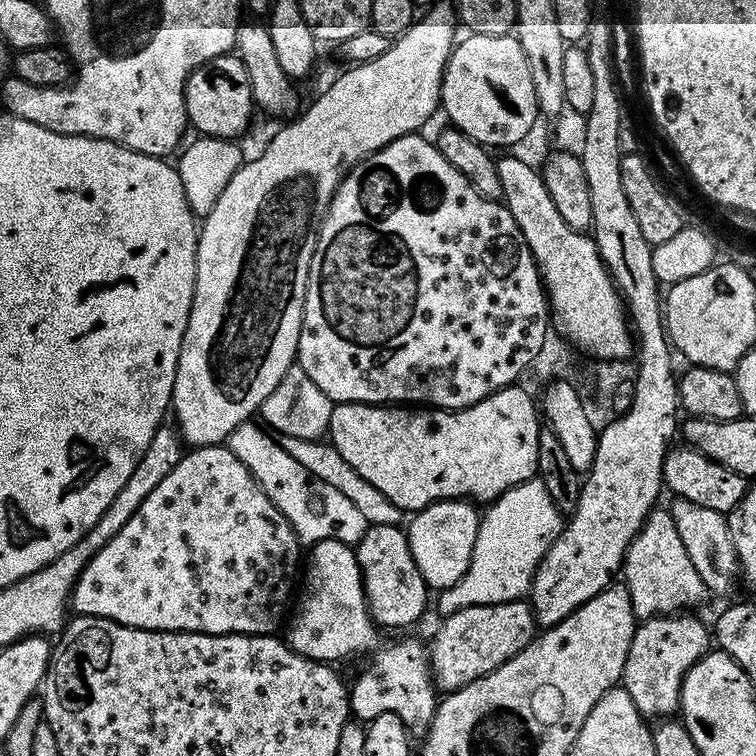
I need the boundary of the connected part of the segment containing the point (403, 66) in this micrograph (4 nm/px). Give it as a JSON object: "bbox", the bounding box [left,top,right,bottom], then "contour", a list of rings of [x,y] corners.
{"bbox":[170,4,458,445],"contour":[[[436,4],[424,17],[422,16],[413,19],[412,25],[403,34],[393,39],[390,50],[386,50],[386,54],[382,54],[365,64],[348,66],[348,69],[308,109],[305,107],[295,119],[285,123],[288,125],[265,146],[264,153],[261,156],[256,156],[253,160],[251,157],[247,162],[240,165],[240,169],[234,174],[234,178],[230,178],[226,190],[222,190],[218,202],[214,202],[214,210],[210,210],[210,214],[203,217],[198,228],[198,239],[196,241],[196,289],[194,290],[186,334],[178,354],[178,366],[176,367],[172,403],[170,405],[174,416],[176,412],[174,424],[185,445],[223,445],[229,434],[239,424],[249,423],[259,413],[261,406],[266,402],[266,398],[270,398],[270,390],[274,390],[274,386],[278,386],[278,382],[282,382],[282,374],[286,374],[286,370],[290,370],[297,363],[296,351],[298,350],[298,338],[304,321],[304,295],[308,285],[310,258],[316,249],[316,235],[320,232],[320,224],[324,221],[324,215],[328,212],[330,202],[334,198],[341,180],[344,179],[344,175],[347,174],[349,168],[359,164],[372,152],[378,151],[382,146],[386,146],[398,138],[419,133],[420,127],[441,107],[440,87],[444,81],[444,67],[448,65],[448,57],[452,55],[454,41],[457,39],[456,28],[458,29],[458,24],[454,19],[453,9],[449,5],[447,8],[444,4]]]}

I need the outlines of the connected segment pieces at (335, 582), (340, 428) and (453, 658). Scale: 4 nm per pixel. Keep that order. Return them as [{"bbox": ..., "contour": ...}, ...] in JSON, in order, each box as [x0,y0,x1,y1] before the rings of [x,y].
[{"bbox":[286,540,378,662],"contour":[[[319,540],[311,545],[310,552],[312,561],[308,564],[308,573],[302,576],[308,596],[302,597],[296,608],[296,617],[286,635],[287,643],[298,654],[325,662],[337,662],[355,652],[370,651],[376,644],[378,628],[368,612],[355,547],[337,540]]]},{"bbox":[326,387,542,510],"contour":[[[520,387],[503,388],[494,394],[490,394],[486,399],[474,406],[455,410],[417,410],[412,406],[381,406],[379,404],[336,404],[330,414],[330,426],[326,436],[338,450],[338,454],[342,454],[342,458],[346,458],[346,462],[350,462],[350,466],[354,466],[354,470],[359,476],[366,478],[366,482],[370,482],[370,486],[378,486],[378,490],[382,490],[382,494],[386,494],[386,498],[393,500],[401,510],[408,510],[408,508],[419,510],[439,500],[455,500],[457,498],[471,498],[476,502],[479,502],[478,500],[491,502],[506,490],[510,490],[514,486],[518,486],[536,476],[538,434],[542,430],[542,420],[538,415],[537,401],[535,404],[532,401],[531,394]]]},{"bbox":[430,599,538,692],"contour":[[[527,599],[505,604],[483,604],[459,608],[452,616],[439,621],[440,629],[430,643],[430,667],[437,689],[456,692],[462,686],[498,670],[537,635],[538,621]]]}]

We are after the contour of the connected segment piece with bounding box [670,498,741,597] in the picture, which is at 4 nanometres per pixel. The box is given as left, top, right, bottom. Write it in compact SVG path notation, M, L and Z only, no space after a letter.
M676 498L671 501L670 511L674 526L682 537L682 546L686 546L686 555L694 562L698 578L707 586L709 593L715 596L728 596L736 588L736 580L741 579L738 554L734 550L734 538L730 538L730 526L725 513L710 510L710 506L698 506L694 502Z

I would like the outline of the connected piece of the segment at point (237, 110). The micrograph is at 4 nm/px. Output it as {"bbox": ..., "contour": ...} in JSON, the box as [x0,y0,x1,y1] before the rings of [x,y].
{"bbox":[184,54,254,140],"contour":[[[235,54],[219,56],[198,65],[188,76],[184,87],[184,101],[188,111],[188,123],[193,129],[197,128],[197,133],[218,136],[221,140],[240,138],[252,120],[252,112],[254,113],[246,66]]]}

